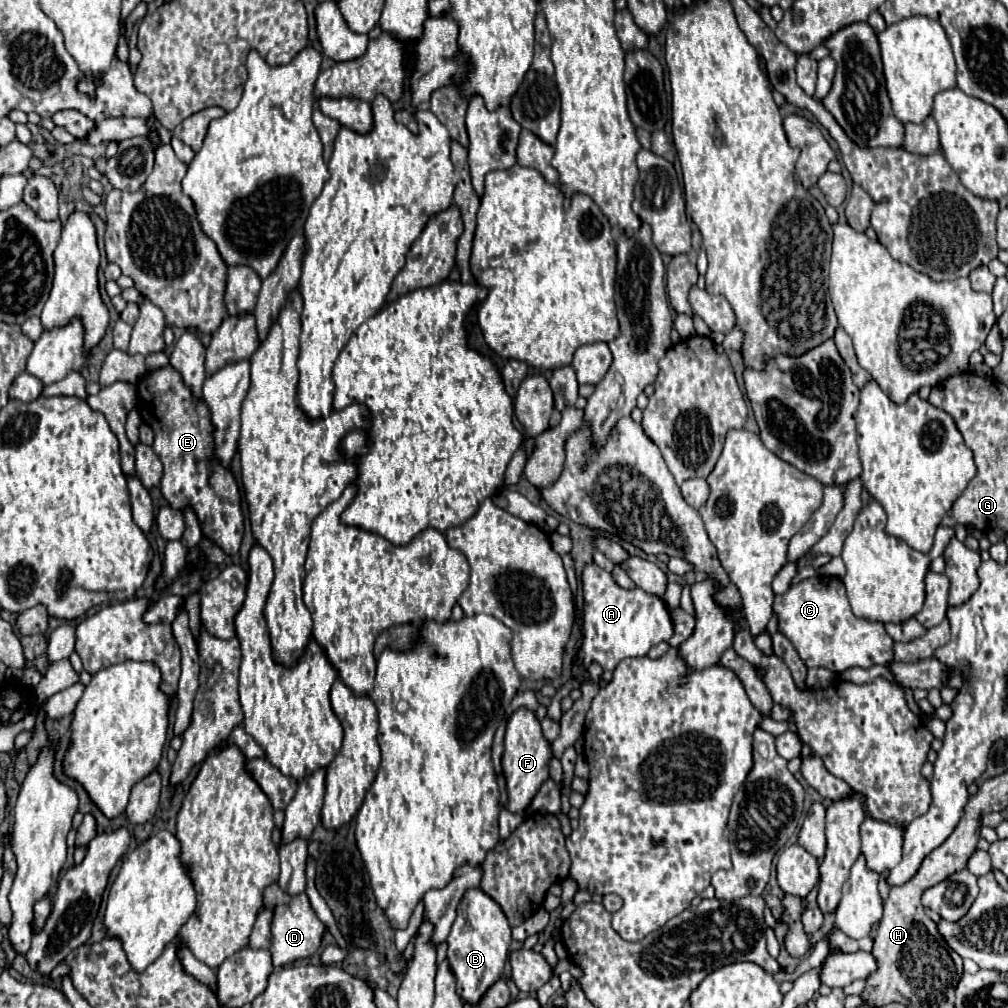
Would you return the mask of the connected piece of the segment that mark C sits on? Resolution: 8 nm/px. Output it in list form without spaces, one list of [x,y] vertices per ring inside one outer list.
[[[822,575],[822,577],[812,577],[812,579],[800,581],[798,585],[790,587],[788,593],[776,595],[774,613],[778,615],[778,631],[792,641],[794,649],[798,651],[798,655],[806,667],[824,667],[834,673],[842,673],[850,667],[868,669],[872,665],[886,665],[892,661],[892,645],[894,645],[892,637],[886,633],[886,629],[880,621],[862,619],[852,613],[844,583],[838,577]]]

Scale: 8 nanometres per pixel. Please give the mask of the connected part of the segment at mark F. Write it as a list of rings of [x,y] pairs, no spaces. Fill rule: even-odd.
[[[520,707],[512,713],[508,725],[506,725],[506,753],[502,757],[502,767],[504,767],[504,777],[506,777],[506,787],[508,787],[508,805],[512,813],[524,811],[540,785],[550,777],[548,775],[548,761],[552,759],[552,747],[548,739],[542,733],[540,721],[534,711]]]

